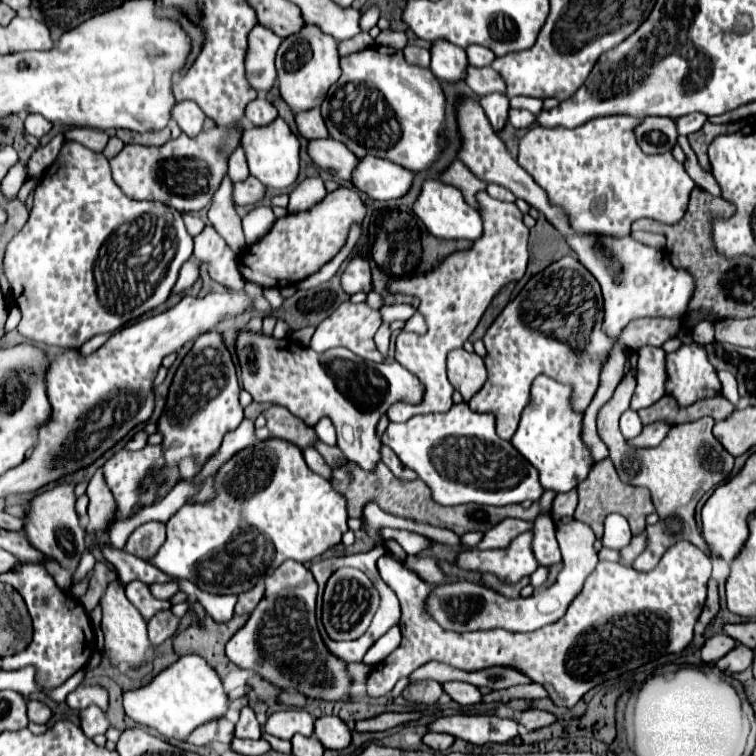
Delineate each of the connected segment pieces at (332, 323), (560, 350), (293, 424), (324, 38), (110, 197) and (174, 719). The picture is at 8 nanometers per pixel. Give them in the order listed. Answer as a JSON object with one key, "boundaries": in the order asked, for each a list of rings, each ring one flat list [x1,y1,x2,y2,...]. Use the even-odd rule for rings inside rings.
{"boundaries":[[[347,301,347,303,343,303,341,307,337,307,337,311,333,311,327,319,323,319,323,321,319,323,319,327,315,329,315,333,313,333,313,337,311,337,309,347,311,347,313,351,317,351,317,353,323,353,323,351,333,349,333,347,347,347,349,351,357,353,357,355,363,357,363,359,383,361,383,355,377,351,375,341,373,341,375,331,379,329,379,325,381,325,381,315,379,315,377,309,371,309,371,307,367,307,365,303,357,303,357,305,355,305,355,303]],[[569,255,529,279,529,283,521,289,521,293,507,303,501,315,487,329,483,343,487,349,487,357,485,357,487,381,469,399,469,407,479,413,493,413,497,435,505,441,511,441,511,437,517,431,521,413,531,401,531,383,537,375,549,375,559,383,571,385,573,387,571,407,573,411,583,413,589,407,599,387,599,375,601,375,603,363,607,361,607,355,615,345,615,341,603,331,603,297,601,297,597,279,577,259]],[[281,405,267,407,263,411,263,417,267,419,267,429,275,437,287,439,287,441,295,443,301,449,313,447,317,443,317,435,313,431,313,427,307,427,301,419,293,417,291,411,281,407]],[[305,23,299,33,293,33,283,39,277,51,275,65,277,65,277,81,281,97,289,103,293,113,319,107,321,99,325,99,327,95,327,89,341,75,337,41,329,33,321,31,317,25,313,27,311,23]],[[69,139,63,141,63,147,61,147,57,159,47,167,47,171,39,179,39,183,37,183,33,193,35,193,33,195,33,209,29,213,29,221,11,239,11,243,7,247,7,255,5,255,5,275,7,275,9,283,11,283,11,291,13,291,15,303,21,307,21,313,23,313,21,323,19,323,17,329,19,329,19,333,25,339,29,339,33,343,39,343,39,345,47,345,47,347,79,349,93,335,97,335,97,333,113,333,119,327,127,325,129,321,141,317,143,313,159,307,169,297,169,293,171,293,171,289,173,289,173,285,177,281,181,265,193,253,193,239,187,233,187,229,185,229,185,225,181,221,179,211,175,211,173,207,167,207,167,205,163,205,159,201,133,201,133,199,129,199,117,187,117,183,113,181,107,157,103,153,95,153,95,151,83,147,81,143,75,143,75,141,69,141]],[[183,655,155,675,147,685,123,691,123,707,135,723,153,727,167,739,187,739,195,727,223,717,229,707,229,699,219,675,203,657]]]}

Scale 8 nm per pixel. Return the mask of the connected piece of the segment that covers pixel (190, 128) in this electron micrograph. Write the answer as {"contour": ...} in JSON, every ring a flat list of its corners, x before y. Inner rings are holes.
{"contour":[[181,101,175,103,171,109,171,119,181,127,183,133,187,133,189,137,197,135,203,129,203,121,205,121,205,113,201,111,201,107,193,101]]}

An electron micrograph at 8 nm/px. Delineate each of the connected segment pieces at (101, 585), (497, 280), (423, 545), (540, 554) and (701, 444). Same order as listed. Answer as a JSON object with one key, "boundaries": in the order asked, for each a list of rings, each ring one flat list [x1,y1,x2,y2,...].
{"boundaries":[[[97,561,97,563,95,563,93,575,91,575,91,579,89,579,89,585,87,585,87,591,85,591,85,595,79,599,87,613,89,613,91,609,95,609,95,605,99,603,105,587,107,587,107,583,111,583,115,577,117,577,117,573,109,567,109,563,105,563,105,561]],[[487,191,477,193,479,201,479,213,483,219,483,235,473,241,473,245,467,251,455,251,445,261,441,261,433,271,427,271,423,275,415,277,395,277,387,281,387,291,391,293,403,293,403,295,415,295,419,297,421,305,419,311,425,317,427,333,399,333,397,347,395,347,395,359,401,363,409,373,413,373,423,383,423,399,421,403,405,403,395,401,387,415,389,421,407,421,415,415,425,413,445,413,453,405,453,387,447,379,447,353,463,347,463,343,469,339,473,329,477,327,479,319,483,317,485,309,489,307,491,299,499,293,503,285,509,281,519,281,525,275,529,251,527,251,527,237,529,229,523,223,521,211,515,203,497,201,487,195]],[[383,529,383,531,381,531,381,535,383,535,383,539,385,539,385,541,387,541,387,539,395,539,395,541,405,549,405,553,407,553,407,555,419,555,421,551,425,551,427,547,431,547,431,545,433,545,433,541,431,541,431,539,427,539,427,537,419,535,419,533,409,533,409,531]],[[539,515,535,519,533,525,533,541,531,541,531,549,535,553,535,559,539,565,555,565,561,563,561,553,559,553,559,545,555,539,555,523,549,515]],[[623,377,617,385,613,397,599,409,597,413,597,431,603,443,609,449,609,459,613,461,619,479,627,485,647,487,653,497,653,505,657,509,659,521,655,525,647,525,647,545,643,553,635,559,633,567,637,571,651,571,661,561,661,553,665,553,673,543,687,539,707,553,707,543,701,537,695,521,695,507,699,499,715,485,723,483,733,469,733,455,723,449,723,445,713,437,713,419,701,417,691,423,673,425,667,437,651,449,625,449,625,439,617,427,619,413,629,409,633,389,636,387,635,377]]]}

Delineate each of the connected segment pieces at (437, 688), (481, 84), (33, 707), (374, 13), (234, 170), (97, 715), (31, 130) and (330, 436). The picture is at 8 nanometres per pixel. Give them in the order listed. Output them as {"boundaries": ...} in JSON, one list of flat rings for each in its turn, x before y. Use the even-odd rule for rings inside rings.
{"boundaries":[[[415,681,409,683,409,687,403,691,403,697,413,703,437,703,437,699,443,695,443,687,437,681]],[[467,65,465,71,465,83,471,87,471,91,477,97,489,95,493,91,503,91,505,93,505,83,503,79,497,75,497,71,493,71,491,67,471,67]],[[31,699,31,701,27,703,27,717,29,717,29,721,33,721,33,723,47,723,49,717,51,717,51,709,49,709,45,703]],[[371,7,367,13,361,15,359,27,361,27,361,31,369,31,371,27,377,25,377,21,379,21,379,9,377,7]],[[237,147,233,151,233,155,229,157,227,177,231,179,231,183,237,183,237,181,243,181,243,179,249,177,249,169,247,169,247,163,245,163,245,153,241,151,241,147]],[[95,705,83,709,79,713,79,719,81,719,81,729,87,737,95,737,95,735,105,733,109,729,109,721,107,721,105,713]],[[27,115,25,119,25,131,33,137,43,137,47,131,51,129,51,123,47,119,43,119,41,115]],[[327,417,319,419,317,425,315,425,315,431,317,431,317,435,319,435,321,441,325,441,329,445,335,445,335,427,333,427,331,419,327,419]]]}

